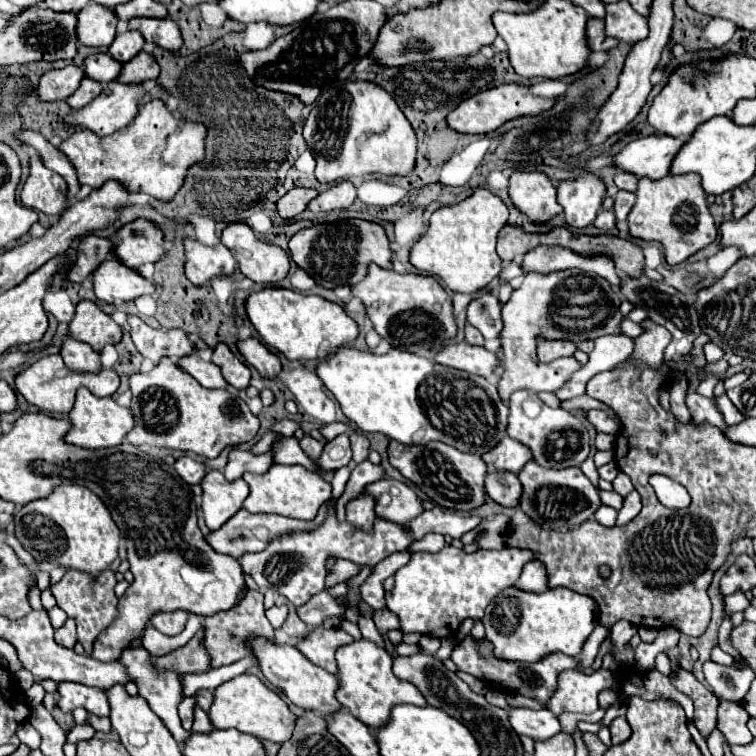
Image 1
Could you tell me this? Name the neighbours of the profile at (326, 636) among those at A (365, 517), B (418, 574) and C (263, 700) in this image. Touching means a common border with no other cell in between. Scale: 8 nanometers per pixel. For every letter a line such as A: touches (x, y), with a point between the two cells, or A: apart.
A: apart
B: apart
C: apart

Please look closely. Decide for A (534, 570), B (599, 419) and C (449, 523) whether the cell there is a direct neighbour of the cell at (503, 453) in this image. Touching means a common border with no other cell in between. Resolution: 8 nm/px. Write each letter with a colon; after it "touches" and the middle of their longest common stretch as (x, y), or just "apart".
A: apart
B: apart
C: apart

